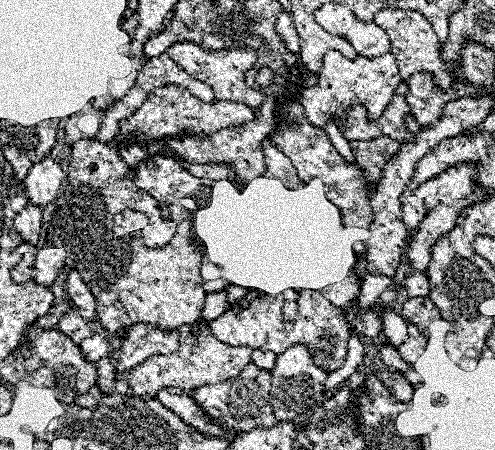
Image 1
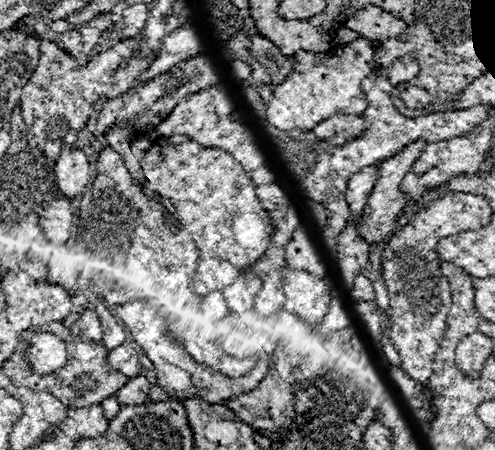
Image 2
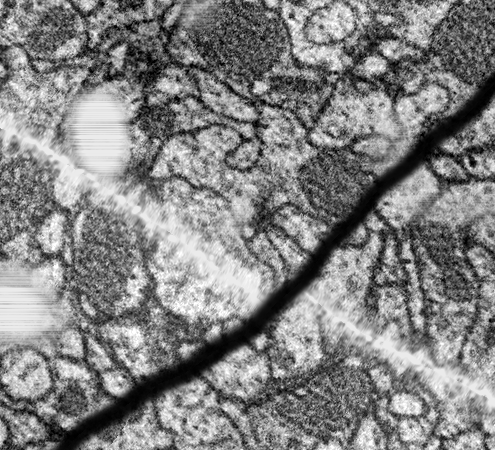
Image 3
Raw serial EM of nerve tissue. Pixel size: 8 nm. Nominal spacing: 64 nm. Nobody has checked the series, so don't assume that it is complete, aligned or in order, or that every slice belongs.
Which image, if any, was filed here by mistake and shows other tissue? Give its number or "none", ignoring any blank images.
none

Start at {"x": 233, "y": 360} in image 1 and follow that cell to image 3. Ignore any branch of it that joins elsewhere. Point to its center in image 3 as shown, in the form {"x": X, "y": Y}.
{"x": 145, "y": 352}

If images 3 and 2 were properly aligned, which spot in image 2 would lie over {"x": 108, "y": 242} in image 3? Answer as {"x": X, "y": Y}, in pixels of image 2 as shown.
{"x": 112, "y": 220}

